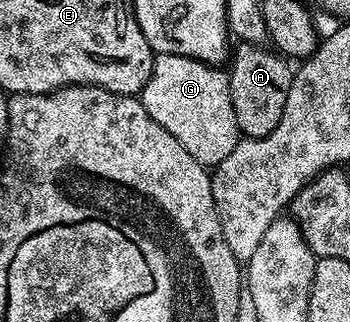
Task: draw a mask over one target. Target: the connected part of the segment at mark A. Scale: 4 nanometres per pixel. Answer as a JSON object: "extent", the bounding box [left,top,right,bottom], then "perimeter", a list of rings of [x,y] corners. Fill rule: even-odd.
{"extent":[227,43,293,138],"perimeter":[[[246,43],[240,44],[238,48],[239,50],[236,53],[234,50],[230,58],[231,69],[229,68],[227,73],[235,128],[244,138],[264,137],[269,135],[269,131],[273,131],[273,127],[277,127],[277,123],[283,117],[287,88],[291,85],[293,69],[292,66],[287,66],[290,64],[278,52],[270,48]]]}

